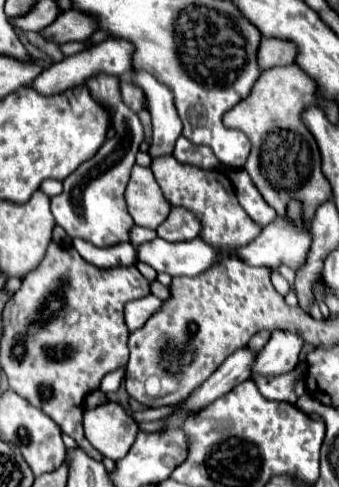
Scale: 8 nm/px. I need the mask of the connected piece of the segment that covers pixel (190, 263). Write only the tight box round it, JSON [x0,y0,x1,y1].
[137,238,217,278]

